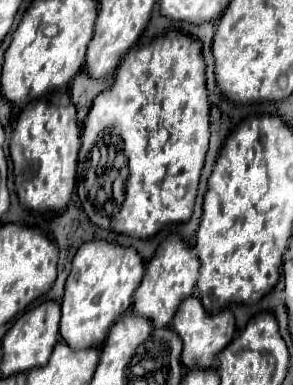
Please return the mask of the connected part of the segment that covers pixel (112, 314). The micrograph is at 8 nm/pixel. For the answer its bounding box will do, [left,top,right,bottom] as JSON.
[61,240,143,348]

